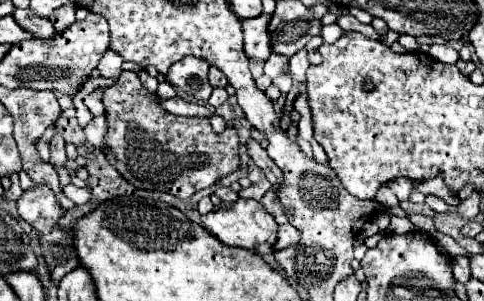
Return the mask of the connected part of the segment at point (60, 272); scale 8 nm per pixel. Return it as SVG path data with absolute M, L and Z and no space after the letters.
M32 184L16 202L18 208L18 216L24 218L36 232L38 232L38 240L42 246L42 256L48 264L50 270L50 278L54 284L58 284L62 280L62 276L66 276L68 272L76 270L80 266L76 248L74 248L74 232L72 230L64 230L58 228L60 218L64 216L64 208L58 204L54 192L50 188L46 188L46 184Z

